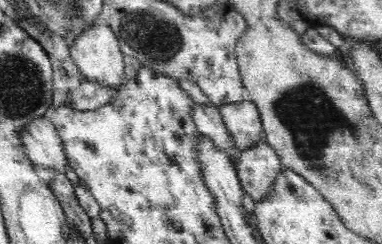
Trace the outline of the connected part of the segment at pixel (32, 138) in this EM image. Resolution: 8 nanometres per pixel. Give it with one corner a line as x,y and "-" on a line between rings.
46,116
38,118
24,130
24,145
28,157
36,164
55,170
55,174
68,172
68,155
57,128

